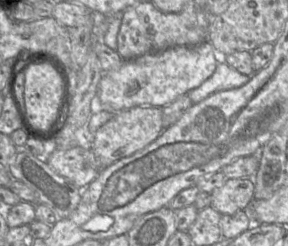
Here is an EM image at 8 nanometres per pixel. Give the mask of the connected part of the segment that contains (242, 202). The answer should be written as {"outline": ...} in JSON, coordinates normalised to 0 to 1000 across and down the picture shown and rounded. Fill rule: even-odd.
{"outline":[[[878,724],[788,728],[781,744],[747,764],[733,780],[733,833],[767,874],[809,870],[833,854],[858,850],[861,833],[882,809],[882,736]]]}

